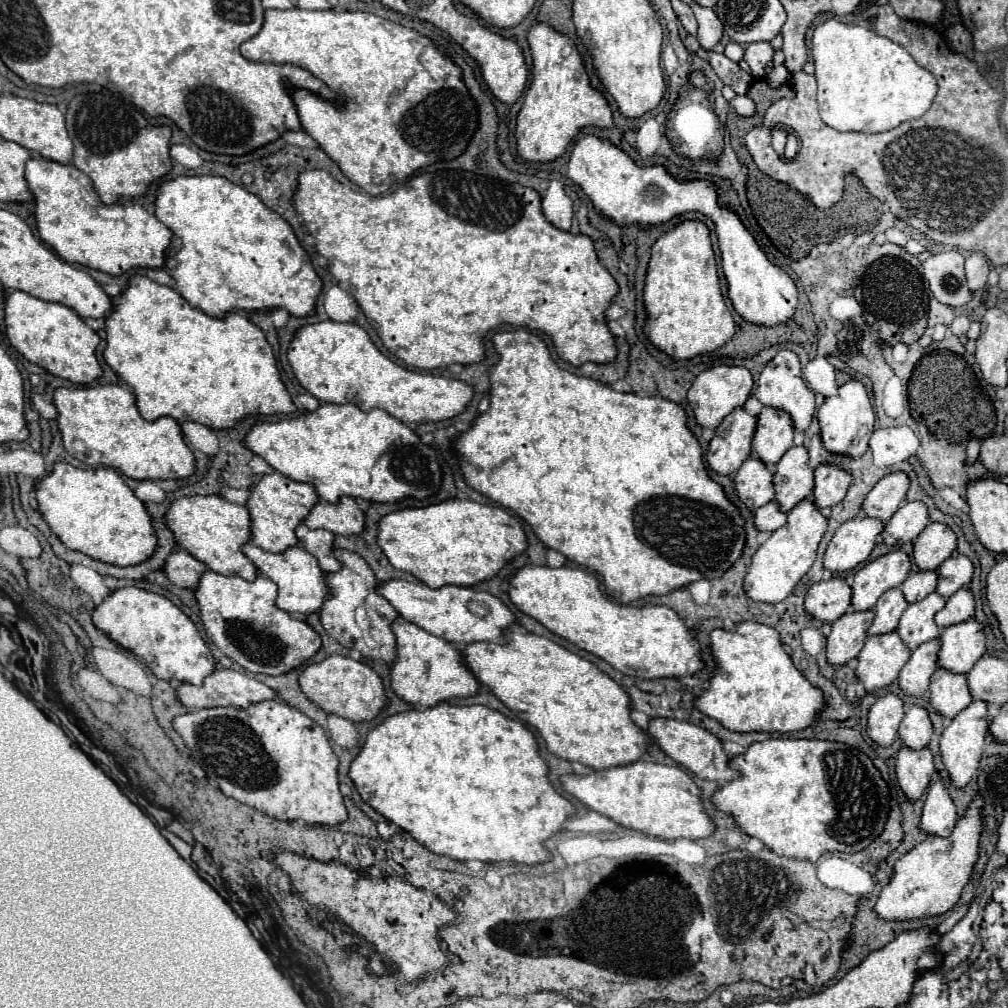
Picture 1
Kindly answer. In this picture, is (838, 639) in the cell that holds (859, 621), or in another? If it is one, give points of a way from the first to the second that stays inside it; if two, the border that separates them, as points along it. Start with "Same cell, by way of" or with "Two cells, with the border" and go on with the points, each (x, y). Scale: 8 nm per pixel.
Same cell, by way of (837, 633)

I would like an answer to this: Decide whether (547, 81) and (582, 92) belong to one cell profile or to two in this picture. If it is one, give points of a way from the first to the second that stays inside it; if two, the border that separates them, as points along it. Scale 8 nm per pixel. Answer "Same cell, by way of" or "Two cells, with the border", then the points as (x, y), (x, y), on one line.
Same cell, by way of (551, 84), (557, 97), (577, 104)

